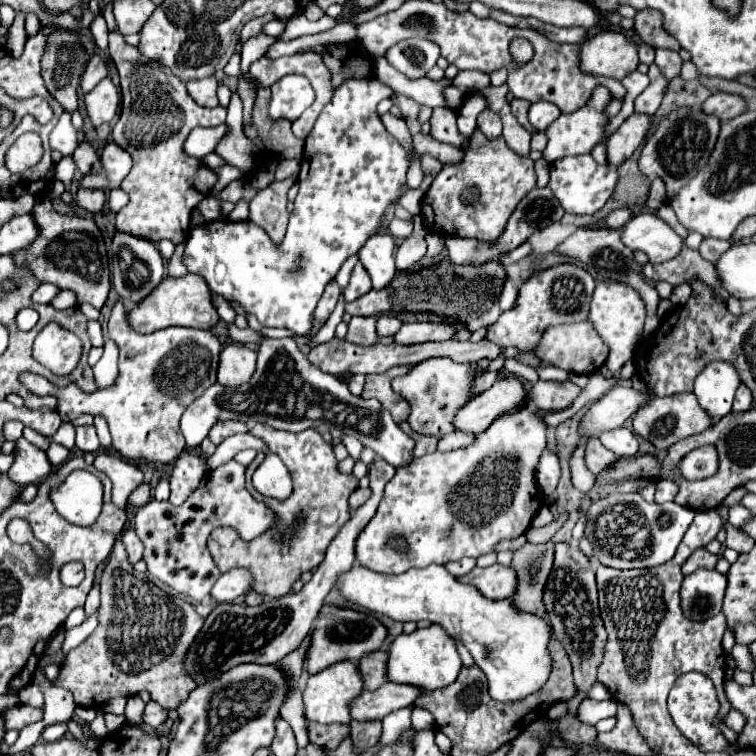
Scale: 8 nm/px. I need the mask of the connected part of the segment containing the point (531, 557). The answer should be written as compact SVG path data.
M526 541L520 549L514 551L514 557L510 563L510 567L516 571L516 579L518 579L516 591L512 595L512 605L516 605L516 609L520 609L524 613L534 613L538 617L544 617L546 621L548 621L548 617L546 617L546 607L542 605L542 593L546 589L552 561L554 561L554 543L552 541L548 541L544 545L534 545L534 543Z

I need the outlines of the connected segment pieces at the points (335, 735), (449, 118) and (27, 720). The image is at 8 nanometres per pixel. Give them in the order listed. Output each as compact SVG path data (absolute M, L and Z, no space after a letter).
M308 725L308 737L312 743L320 745L322 749L336 749L344 737L348 737L350 727L348 725Z
M436 107L432 111L432 117L430 117L430 135L438 141L444 141L444 143L452 143L460 149L466 149L470 145L470 137L462 135L456 127L456 113L452 113L450 109L442 109L442 107Z
M18 705L4 713L4 729L22 729L34 721L42 721L42 709L30 707L30 705Z

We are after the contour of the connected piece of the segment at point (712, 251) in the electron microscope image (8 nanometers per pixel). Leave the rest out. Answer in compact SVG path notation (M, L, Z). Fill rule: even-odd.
M704 239L702 245L700 245L700 251L702 251L702 255L706 255L706 257L716 257L716 255L720 255L722 251L726 251L728 247L730 247L728 241L722 241L722 239Z

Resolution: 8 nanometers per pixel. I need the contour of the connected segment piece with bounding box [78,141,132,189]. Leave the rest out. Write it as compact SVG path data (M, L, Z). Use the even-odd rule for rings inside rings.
M108 141L102 153L102 173L82 177L78 185L92 189L116 189L120 187L122 179L130 173L130 169L132 169L130 153L126 153L120 145L114 145L114 141Z

